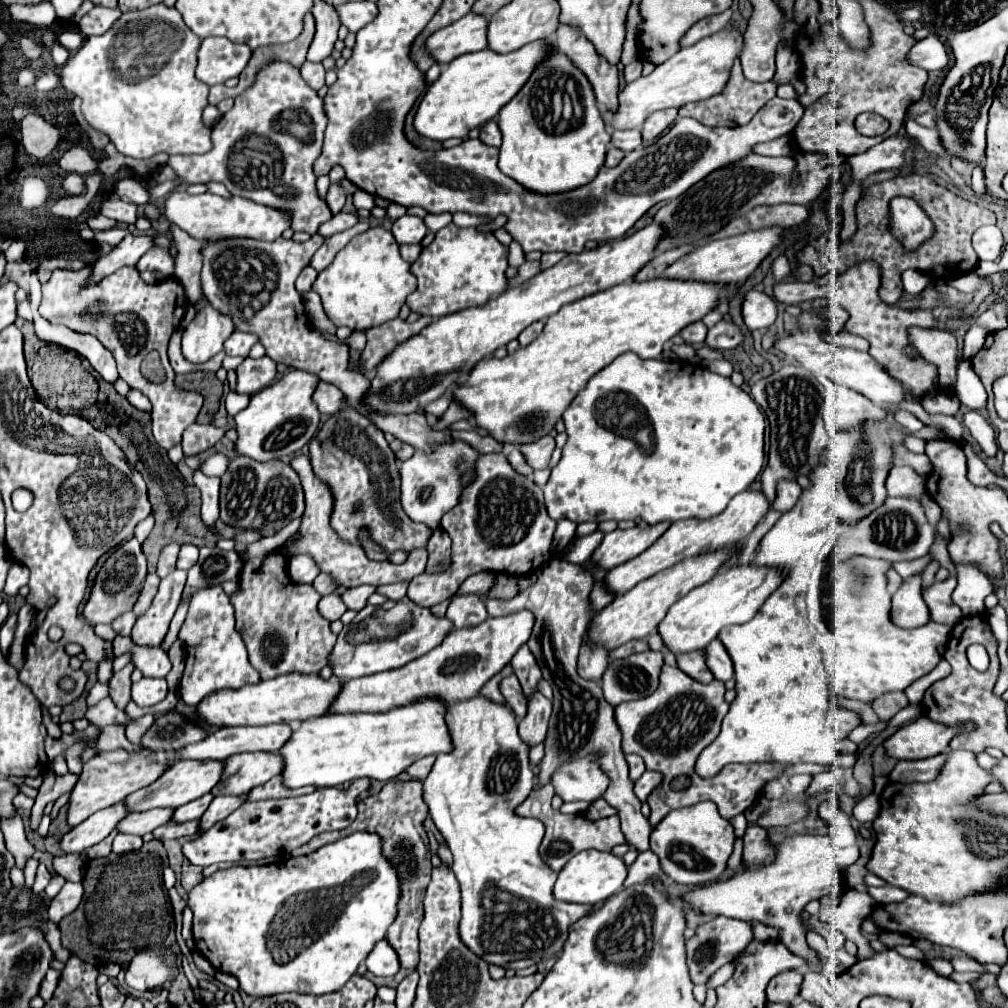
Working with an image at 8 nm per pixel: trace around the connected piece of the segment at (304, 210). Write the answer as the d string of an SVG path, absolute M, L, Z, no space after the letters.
M273 59L267 65L263 65L255 81L249 89L245 89L241 95L235 97L235 105L213 125L211 129L211 151L203 155L171 155L171 169L175 171L173 181L157 183L149 189L151 201L157 201L165 195L169 195L173 189L189 183L207 183L207 181L219 181L227 187L231 195L239 195L245 199L251 199L255 203L281 209L289 213L291 217L291 229L293 231L305 231L309 235L317 233L319 223L331 219L331 209L327 207L325 199L317 193L317 177L313 173L313 163L317 161L321 153L323 143L323 131L327 125L327 117L323 113L323 99L303 81L297 67L293 67L287 61Z

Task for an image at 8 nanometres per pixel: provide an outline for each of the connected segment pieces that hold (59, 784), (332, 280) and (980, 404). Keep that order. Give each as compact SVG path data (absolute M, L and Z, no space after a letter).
M67 773L67 775L63 775L63 777L49 775L49 777L43 779L43 783L41 783L41 787L39 787L39 795L37 795L35 805L33 805L33 811L31 811L31 813L33 813L33 823L31 823L33 829L39 827L39 821L41 821L41 815L43 815L43 807L45 807L49 801L55 801L55 799L59 799L61 795L69 793L69 791L75 787L77 779L79 779L79 777L77 777L75 773Z
M369 227L365 233L353 237L313 283L313 291L319 293L325 315L335 327L345 325L351 331L365 331L395 319L407 295L415 289L417 279L409 271L409 263L401 259L395 237L383 227Z
M961 361L957 367L957 383L955 383L955 395L959 397L961 405L979 411L987 405L987 393L985 387L981 383L981 379L977 377L977 373L973 371L969 361Z

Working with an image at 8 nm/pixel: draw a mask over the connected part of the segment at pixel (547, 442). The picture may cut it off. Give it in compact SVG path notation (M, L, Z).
M545 437L545 439L539 439L535 443L529 443L527 447L521 447L521 453L525 455L527 463L533 467L533 469L545 469L549 459L551 459L551 453L555 449L555 439L553 437Z

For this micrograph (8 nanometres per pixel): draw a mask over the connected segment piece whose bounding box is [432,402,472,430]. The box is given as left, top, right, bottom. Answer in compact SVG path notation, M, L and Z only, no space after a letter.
M452 402L450 406L440 418L439 422L432 426L433 430L441 430L448 428L454 422L463 419L470 419L472 417L472 413L467 411L464 407L461 407L458 403Z

